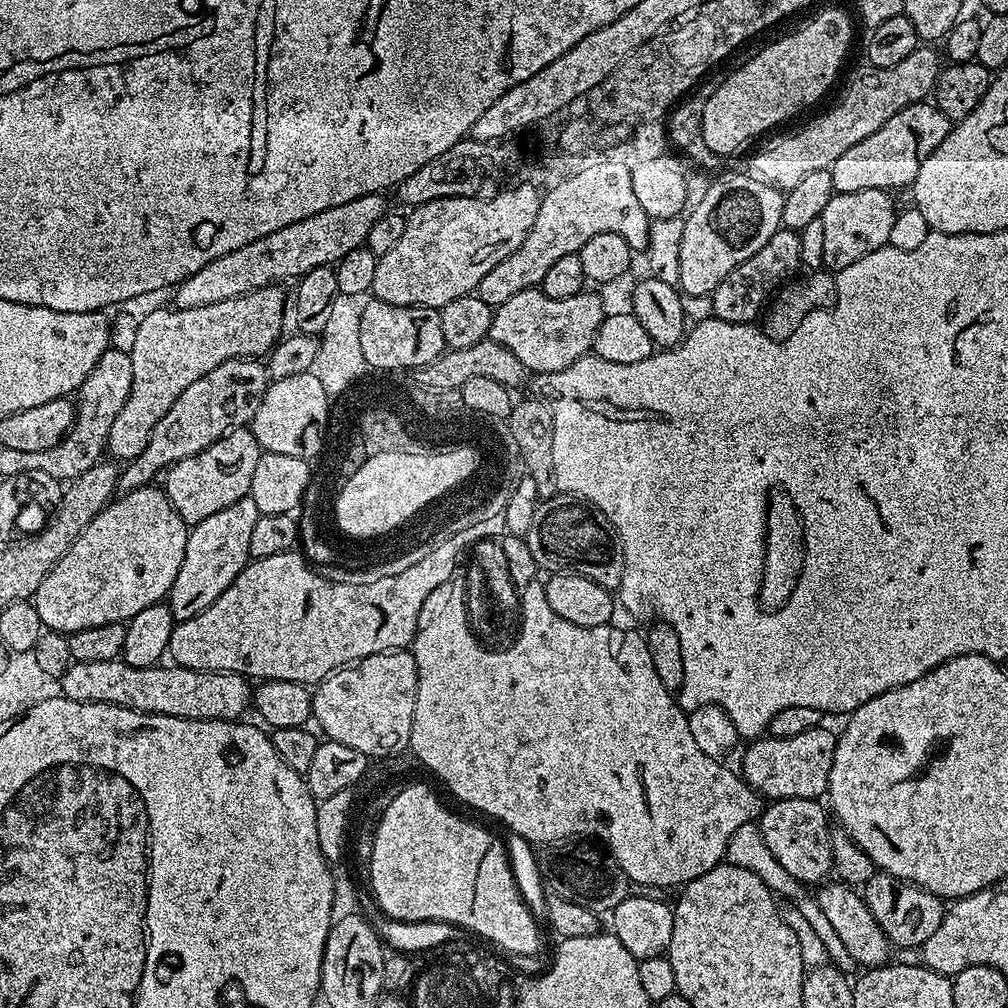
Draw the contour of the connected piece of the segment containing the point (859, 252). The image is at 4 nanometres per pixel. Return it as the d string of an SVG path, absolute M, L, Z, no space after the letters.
M886 188L878 190L850 190L833 194L830 202L826 202L826 210L822 210L822 258L824 268L832 274L843 273L844 269L851 268L854 262L868 259L872 252L879 252L892 236L896 228L896 204L892 201L893 193Z

